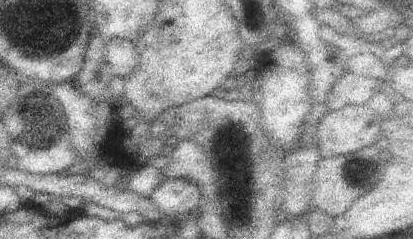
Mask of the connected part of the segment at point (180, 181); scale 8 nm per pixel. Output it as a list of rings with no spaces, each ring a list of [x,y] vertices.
[[[166,178],[150,195],[155,208],[163,214],[183,214],[187,216],[203,201],[201,186],[185,178]]]

